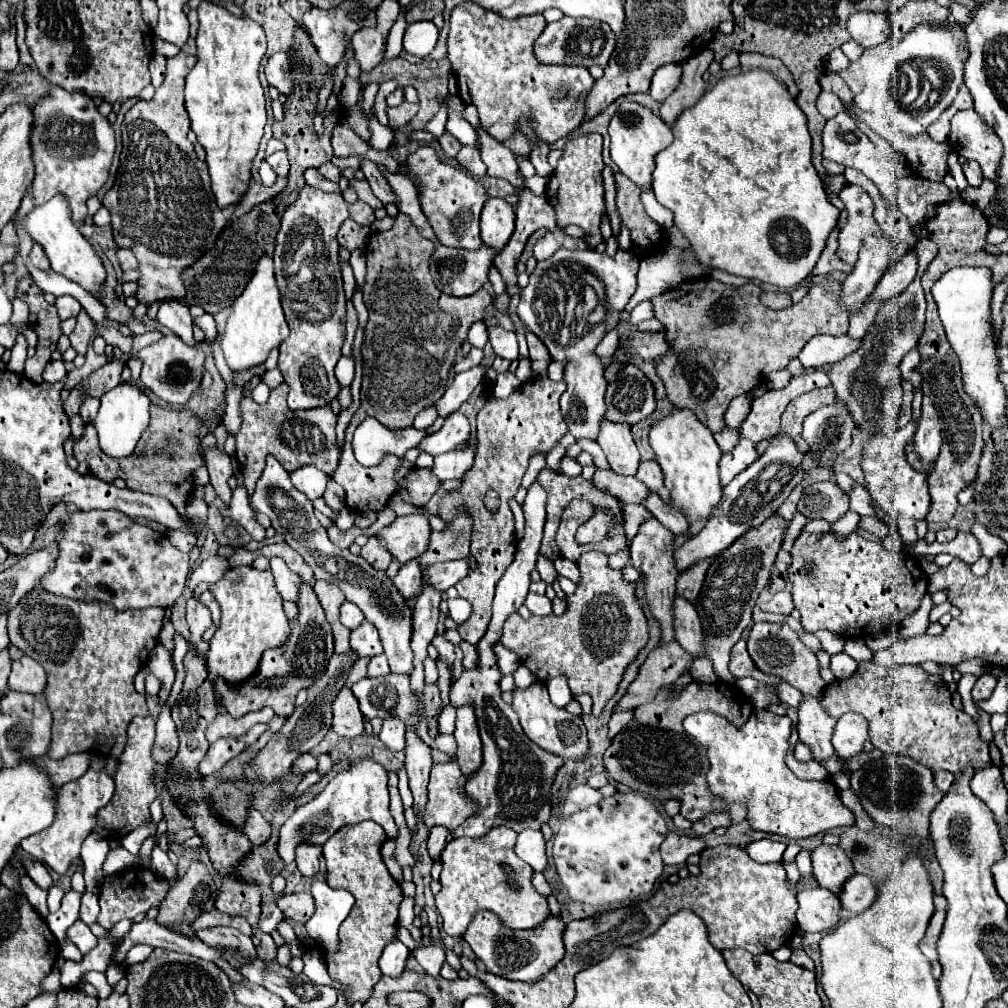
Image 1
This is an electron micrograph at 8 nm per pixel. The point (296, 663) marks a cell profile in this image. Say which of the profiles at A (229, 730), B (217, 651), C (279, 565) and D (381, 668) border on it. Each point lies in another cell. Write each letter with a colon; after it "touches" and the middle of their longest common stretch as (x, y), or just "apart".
A: touches (250, 712)
B: touches (256, 667)
C: touches (297, 590)
D: apart

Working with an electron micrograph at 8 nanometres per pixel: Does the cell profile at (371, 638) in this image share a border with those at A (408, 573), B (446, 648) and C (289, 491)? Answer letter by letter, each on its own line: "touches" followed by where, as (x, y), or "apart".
A: apart
B: apart
C: touches (377, 633)

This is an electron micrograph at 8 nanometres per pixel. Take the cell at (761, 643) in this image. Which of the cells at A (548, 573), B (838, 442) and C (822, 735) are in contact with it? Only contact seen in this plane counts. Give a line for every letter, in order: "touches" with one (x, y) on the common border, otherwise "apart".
A: apart
B: apart
C: touches (811, 694)

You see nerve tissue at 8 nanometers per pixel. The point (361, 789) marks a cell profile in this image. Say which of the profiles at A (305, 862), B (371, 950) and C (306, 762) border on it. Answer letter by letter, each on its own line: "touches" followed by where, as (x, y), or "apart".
A: touches (304, 843)
B: touches (359, 822)
C: apart

